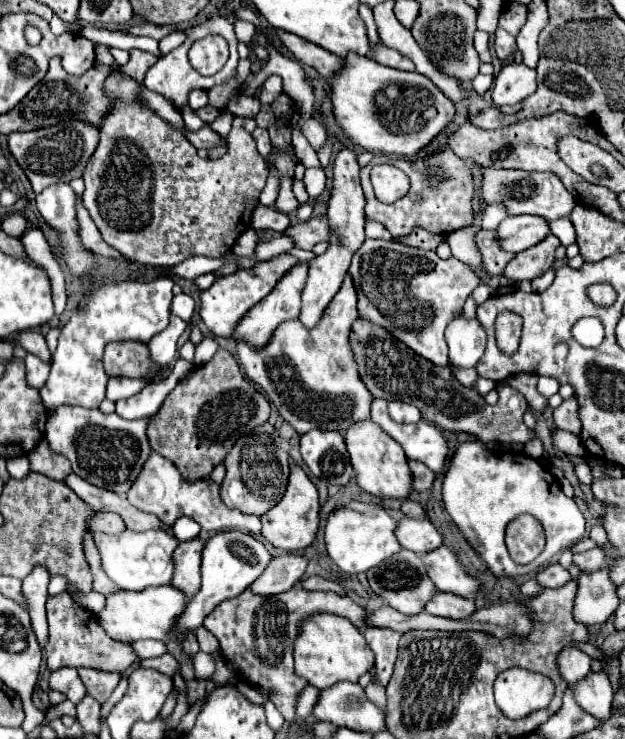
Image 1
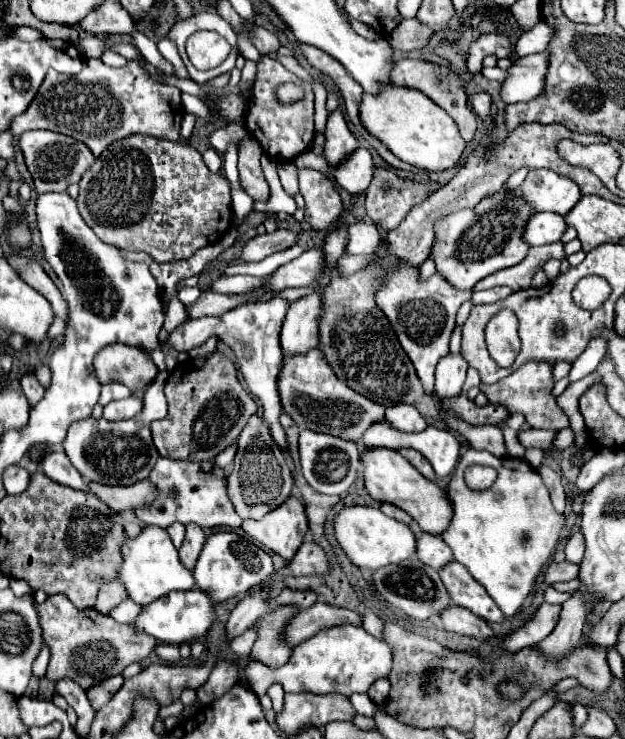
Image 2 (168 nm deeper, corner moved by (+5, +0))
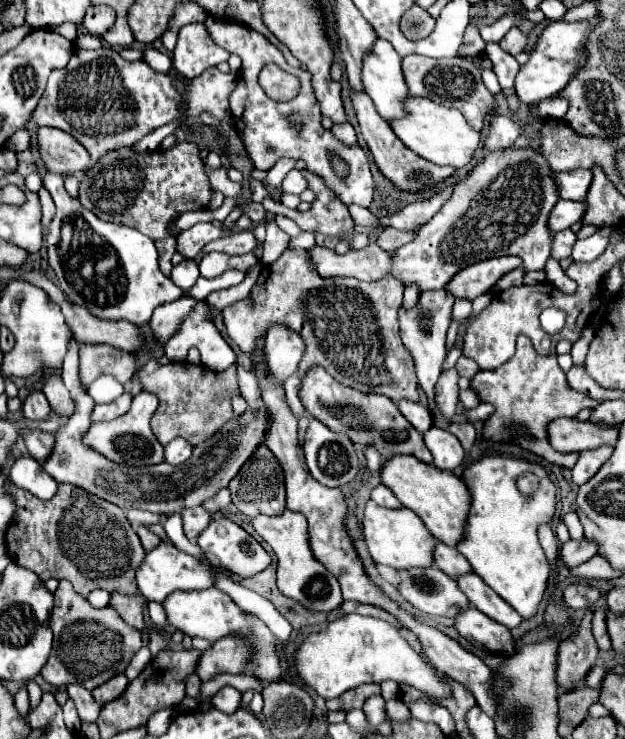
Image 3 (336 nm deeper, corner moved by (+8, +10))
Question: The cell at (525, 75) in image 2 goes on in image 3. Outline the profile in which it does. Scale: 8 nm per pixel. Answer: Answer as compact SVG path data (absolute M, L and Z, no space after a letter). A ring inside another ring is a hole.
M600 16L582 20L582 22L550 22L544 34L540 36L536 48L530 52L530 60L520 66L520 72L516 76L516 94L524 104L536 104L540 100L552 98L560 94L566 84L576 76L580 68L584 68L588 54L586 54L586 42L592 30L602 22Z

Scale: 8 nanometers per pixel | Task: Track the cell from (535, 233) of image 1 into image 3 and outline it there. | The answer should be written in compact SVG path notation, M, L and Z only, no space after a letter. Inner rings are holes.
M560 200L560 202L556 204L556 208L552 210L552 216L550 216L548 226L550 226L554 232L566 230L566 228L570 228L570 226L576 224L576 222L582 222L586 210L588 210L588 204L586 204L586 202Z

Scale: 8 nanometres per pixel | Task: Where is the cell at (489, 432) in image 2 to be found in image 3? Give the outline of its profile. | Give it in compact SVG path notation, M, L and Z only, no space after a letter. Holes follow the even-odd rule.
M436 290L436 292L422 292L420 298L418 298L418 304L410 312L400 308L400 336L402 336L402 342L408 348L408 352L412 352L412 356L414 356L418 384L424 388L424 392L428 396L430 410L434 412L434 424L438 424L440 428L446 428L448 422L440 420L440 412L436 412L434 386L438 382L438 376L440 376L440 370L442 370L442 362L446 358L444 340L446 340L446 330L450 326L452 304L454 304L454 296L452 294L448 294L446 290Z

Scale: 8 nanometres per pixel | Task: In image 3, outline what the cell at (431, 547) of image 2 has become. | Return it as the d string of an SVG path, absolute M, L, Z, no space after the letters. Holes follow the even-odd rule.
M440 544L436 546L436 552L434 552L434 564L448 576L452 578L460 578L464 574L470 574L472 572L472 566L468 560L464 560L464 556L452 548L452 546L446 546L446 544Z

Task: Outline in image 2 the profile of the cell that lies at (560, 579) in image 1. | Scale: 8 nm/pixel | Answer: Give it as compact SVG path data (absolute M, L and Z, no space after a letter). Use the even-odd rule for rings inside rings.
M551 562L543 574L545 582L547 584L557 584L557 582L567 582L567 580L573 580L577 578L579 574L579 566L577 564L571 564L571 562Z

